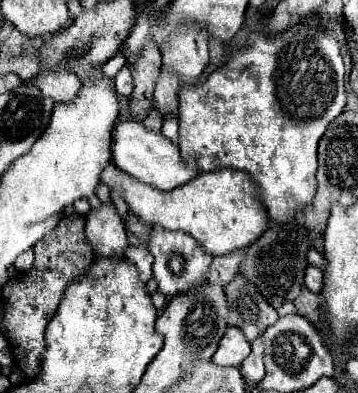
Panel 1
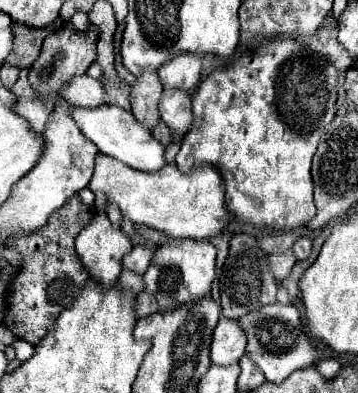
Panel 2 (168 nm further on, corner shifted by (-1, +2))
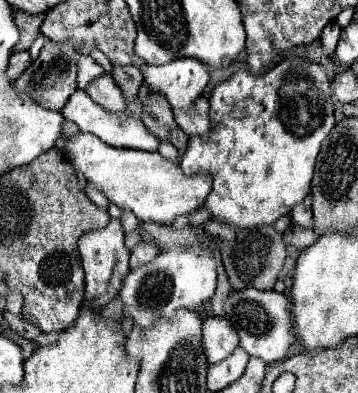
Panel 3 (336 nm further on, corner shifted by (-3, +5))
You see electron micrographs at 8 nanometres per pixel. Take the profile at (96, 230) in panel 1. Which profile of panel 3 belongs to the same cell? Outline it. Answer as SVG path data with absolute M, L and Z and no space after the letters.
M111 218L105 228L85 232L79 238L79 254L85 270L85 300L95 310L99 310L119 294L121 284L129 272L129 250L123 242L123 228L119 220Z

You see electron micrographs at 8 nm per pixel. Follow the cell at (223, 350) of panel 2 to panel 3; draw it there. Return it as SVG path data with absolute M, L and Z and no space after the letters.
M211 316L203 322L203 348L209 364L217 364L233 354L239 346L239 334L225 318Z

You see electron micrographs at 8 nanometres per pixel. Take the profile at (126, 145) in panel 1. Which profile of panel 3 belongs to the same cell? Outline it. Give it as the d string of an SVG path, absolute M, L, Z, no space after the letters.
M75 90L75 94L69 98L69 102L63 108L63 116L79 126L81 132L95 134L101 142L113 146L113 148L129 148L129 150L145 150L145 152L157 152L159 148L159 138L153 136L141 120L127 116L127 114L113 114L95 104L83 90Z

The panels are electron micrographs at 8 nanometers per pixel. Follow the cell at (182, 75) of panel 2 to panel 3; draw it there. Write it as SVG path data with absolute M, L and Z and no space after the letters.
M195 58L173 60L161 68L143 66L141 72L149 88L161 90L173 108L187 108L193 104L193 100L203 94L209 82L207 66Z

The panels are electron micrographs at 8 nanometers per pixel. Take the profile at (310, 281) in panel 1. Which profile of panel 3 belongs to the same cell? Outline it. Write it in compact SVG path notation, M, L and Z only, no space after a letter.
M311 196L307 200L303 200L299 206L295 206L291 210L291 220L293 224L301 226L301 228L311 228L313 230L313 216L311 216Z

